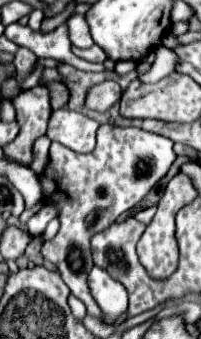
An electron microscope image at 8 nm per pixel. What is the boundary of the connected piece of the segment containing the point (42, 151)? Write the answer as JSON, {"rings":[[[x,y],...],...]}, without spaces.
{"rings":[[[42,136],[34,142],[34,162],[32,162],[32,170],[38,174],[42,172],[42,168],[48,164],[48,148],[50,148],[50,138],[48,136]]]}

